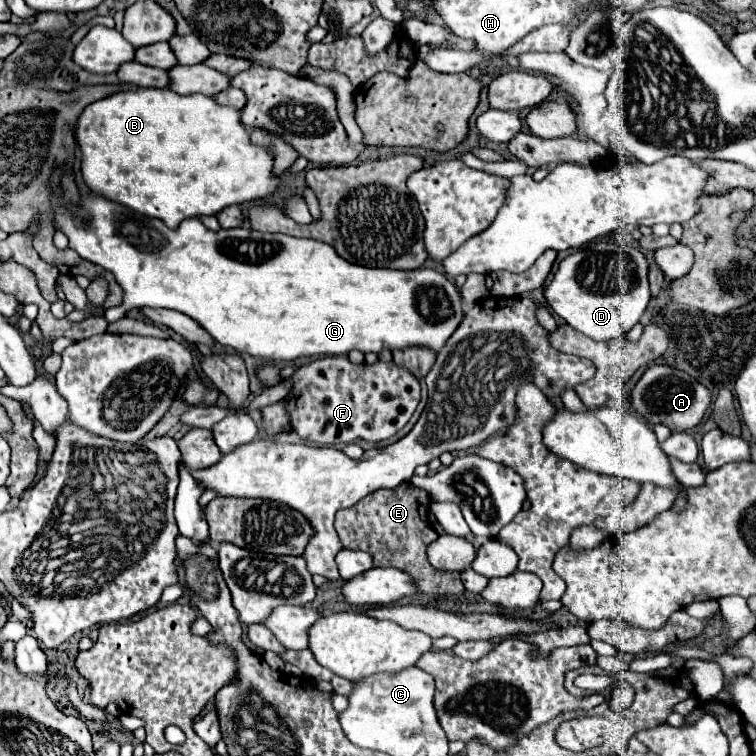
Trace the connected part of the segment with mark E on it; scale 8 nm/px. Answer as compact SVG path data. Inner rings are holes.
M411 482L399 484L395 490L375 490L353 508L339 510L335 520L335 530L343 548L369 552L373 564L379 568L401 568L411 574L415 586L423 594L463 594L465 588L457 572L441 572L431 568L425 548L439 538L439 534L429 524L429 494L415 488Z

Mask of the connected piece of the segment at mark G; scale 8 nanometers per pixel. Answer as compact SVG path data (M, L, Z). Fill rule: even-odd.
M89 194L81 198L83 206L81 210L69 210L69 208L61 208L57 200L53 200L55 204L55 226L67 234L69 238L69 248L77 250L79 256L87 258L89 262L99 264L105 270L111 270L115 274L115 280L121 284L121 288L125 290L123 296L123 304L119 308L111 308L105 310L105 318L109 322L115 322L119 318L125 316L125 312L129 312L131 308L139 308L139 306L149 306L149 308L171 308L177 312L183 312L187 316L191 316L193 320L197 320L221 346L231 346L241 354L249 354L259 358L261 362L291 362L297 360L301 356L341 356L347 354L351 350L359 350L363 354L375 352L379 354L381 350L389 348L389 350L405 350L407 346L427 346L429 350L439 352L447 338L457 330L457 326L463 320L463 312L461 312L461 294L455 288L455 284L451 280L447 280L447 276L435 272L435 270L427 270L427 268L417 268L417 270L391 270L391 268L363 268L359 264L349 264L347 260L343 260L331 244L319 242L319 240L307 240L307 238L295 238L295 236L285 236L285 234L269 234L269 232L255 232L251 228L231 228L231 230L209 230L203 226L203 222L199 218L191 218L185 220L179 228L171 230L165 226L163 220L159 218L147 218L143 214L137 214L133 210L123 208L117 202L105 200L97 194Z

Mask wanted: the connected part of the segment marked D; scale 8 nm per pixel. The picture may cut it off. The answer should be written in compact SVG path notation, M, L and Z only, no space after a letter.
M595 242L589 248L573 252L559 264L553 282L545 288L545 300L557 316L585 336L593 340L615 340L639 322L649 304L647 274L649 260L639 248Z

